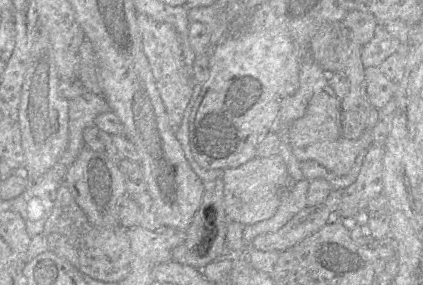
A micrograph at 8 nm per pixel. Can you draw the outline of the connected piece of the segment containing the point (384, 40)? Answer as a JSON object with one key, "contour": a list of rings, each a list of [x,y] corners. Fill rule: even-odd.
{"contour":[[[377,23],[371,40],[362,46],[361,61],[365,68],[379,67],[379,65],[391,54],[402,51],[400,41],[390,35],[382,23]]]}

